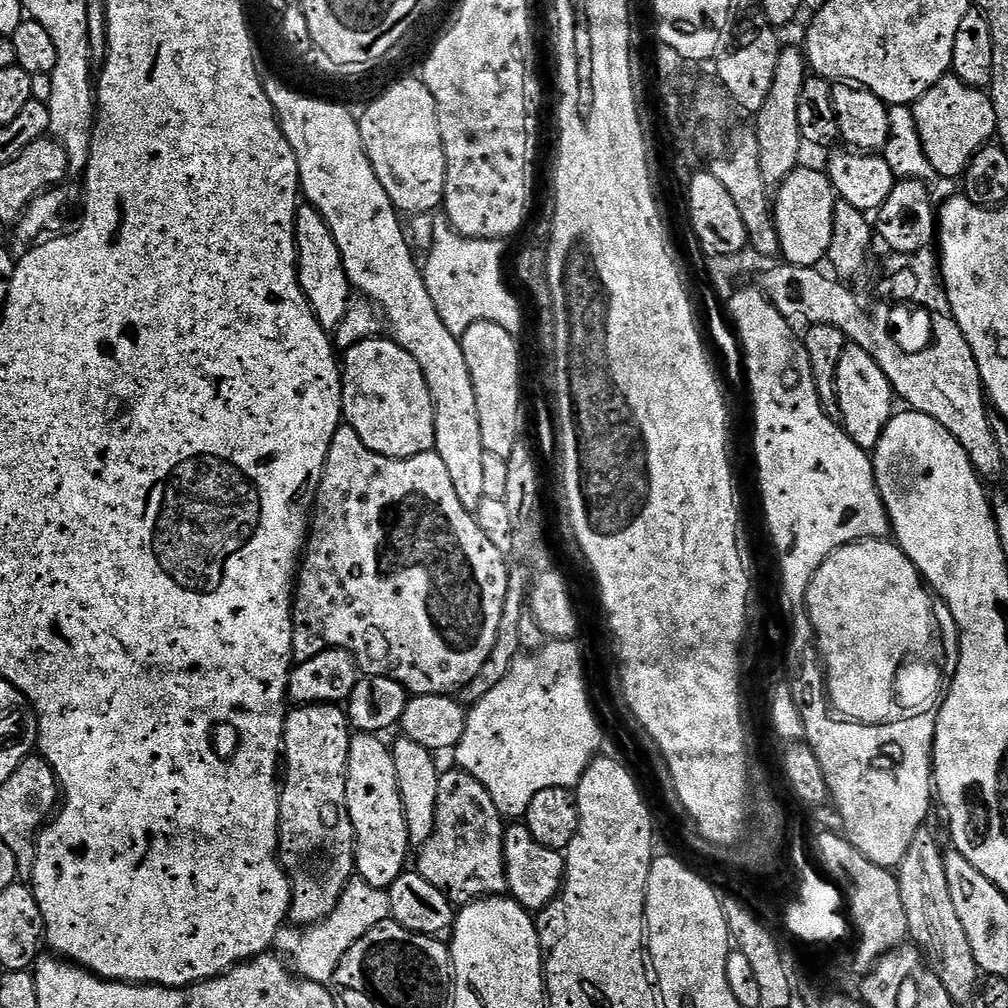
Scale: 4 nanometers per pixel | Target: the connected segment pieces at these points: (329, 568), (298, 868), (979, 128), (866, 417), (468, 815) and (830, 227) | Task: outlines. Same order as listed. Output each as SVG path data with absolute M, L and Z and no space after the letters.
M341 426L330 442L322 482L316 491L302 563L298 568L298 579L294 584L292 659L296 662L309 660L314 658L314 654L325 652L328 648L341 648L355 658L356 666L363 675L389 676L412 696L459 693L464 684L470 682L470 678L474 678L478 670L482 670L482 662L486 662L486 658L490 658L490 650L494 650L494 638L498 635L498 622L502 619L502 606L506 602L508 585L510 564L504 560L507 560L506 553L488 541L486 534L482 534L475 515L468 512L466 506L462 506L458 493L454 491L454 482L450 482L446 462L442 462L436 451L423 452L405 460L391 460L382 454L371 452L352 428Z
M305 704L296 706L285 715L284 718L284 738L282 741L282 764L288 767L288 773L283 773L282 787L280 788L280 851L278 859L288 875L290 882L290 894L292 901L288 906L288 920L296 926L315 926L325 921L331 914L336 904L341 901L345 888L348 887L356 871L356 835L354 826L350 822L348 813L348 803L346 802L346 778L348 777L348 751L350 750L350 725L348 723L348 713L343 707L335 704Z
M954 74L943 76L937 84L930 86L930 90L926 90L926 94L911 105L911 109L921 136L922 149L937 177L952 180L963 177L972 155L996 134L996 115L991 95L987 91L971 88Z
M851 342L845 343L842 358L838 358L836 389L840 407L839 423L844 432L860 448L875 449L882 438L882 430L886 430L894 415L892 384L886 378L882 366L878 366L878 362L874 362L874 358L870 358L870 354L862 350L862 346Z
M449 768L449 772L441 771L434 830L428 841L419 845L420 857L416 864L414 860L414 868L430 886L438 886L453 905L463 906L508 892L504 865L506 824L494 806L494 798L490 798L486 786L482 786L478 778L461 768Z
M798 166L788 177L785 178L774 192L774 219L778 238L780 239L780 256L785 261L794 266L806 266L815 268L825 263L828 251L830 250L830 240L834 234L834 210L838 199L832 183L828 181L827 171L816 168L804 168Z

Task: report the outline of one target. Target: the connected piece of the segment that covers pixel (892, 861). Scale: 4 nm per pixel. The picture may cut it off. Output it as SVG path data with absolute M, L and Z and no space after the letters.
M936 718L908 720L893 728L865 730L864 728L840 728L840 724L828 724L824 732L812 732L806 737L818 762L822 762L822 774L826 774L828 795L845 823L844 832L870 862L889 870L902 862L914 834L925 827L928 811L934 804L934 769L932 745L936 743Z

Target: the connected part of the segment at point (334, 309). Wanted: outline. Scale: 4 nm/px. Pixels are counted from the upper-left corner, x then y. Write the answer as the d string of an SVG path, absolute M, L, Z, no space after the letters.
M304 202L296 209L296 279L308 299L314 318L324 327L324 331L332 334L346 318L350 303L350 285L344 263L338 250L338 242L330 234L330 226L318 214L311 204Z

